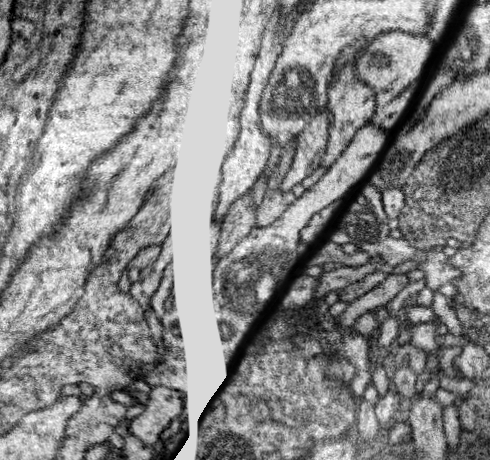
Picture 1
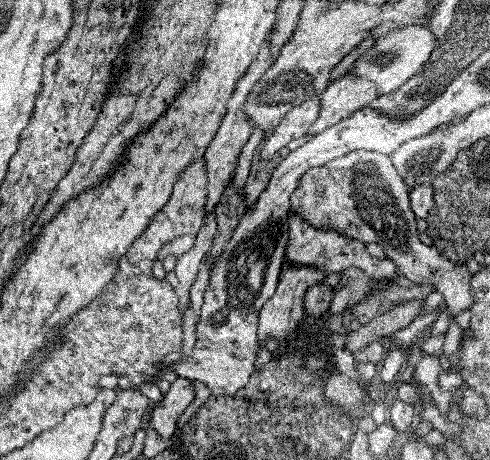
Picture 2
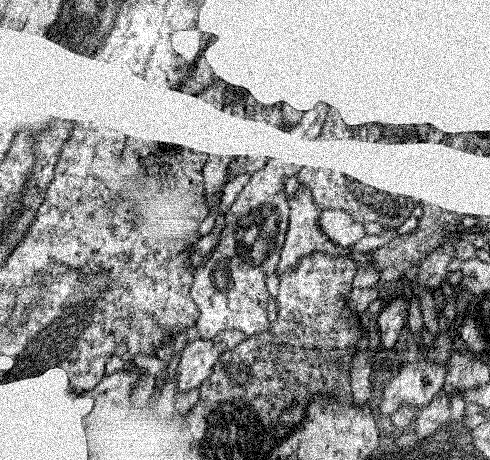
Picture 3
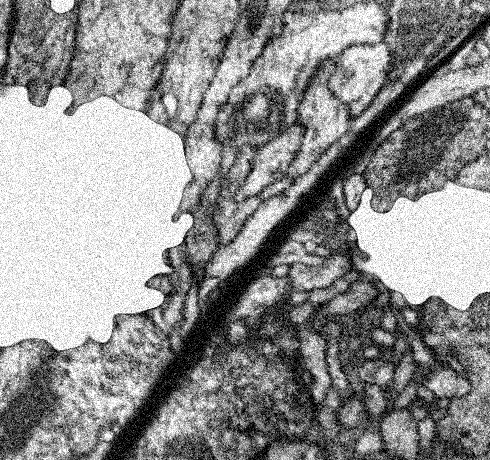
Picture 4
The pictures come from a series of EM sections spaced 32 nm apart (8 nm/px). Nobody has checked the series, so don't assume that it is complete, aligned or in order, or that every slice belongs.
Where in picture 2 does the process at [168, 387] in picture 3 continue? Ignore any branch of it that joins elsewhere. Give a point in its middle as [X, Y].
[154, 444]

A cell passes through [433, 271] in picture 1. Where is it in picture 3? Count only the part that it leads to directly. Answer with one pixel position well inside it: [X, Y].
[481, 278]

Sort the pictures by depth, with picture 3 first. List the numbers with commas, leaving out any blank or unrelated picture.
3, 4, 1, 2

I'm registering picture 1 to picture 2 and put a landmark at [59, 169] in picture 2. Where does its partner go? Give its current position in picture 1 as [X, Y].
[4, 218]

